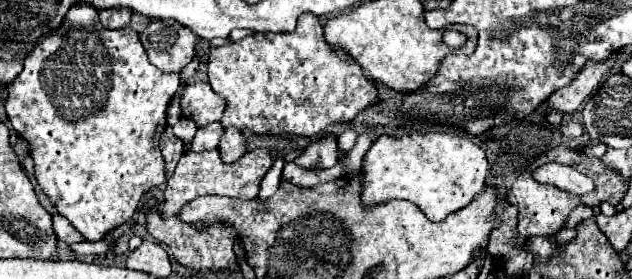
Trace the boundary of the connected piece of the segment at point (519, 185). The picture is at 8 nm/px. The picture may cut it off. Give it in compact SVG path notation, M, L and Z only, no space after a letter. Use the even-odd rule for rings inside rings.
M528 169L510 187L510 191L508 191L508 203L516 205L518 211L520 211L520 215L518 215L518 237L520 237L520 241L524 241L524 239L534 237L534 235L552 237L564 225L564 219L568 217L568 213L578 205L578 195L566 193L566 191L554 187L554 185L538 183L532 177L532 169Z

